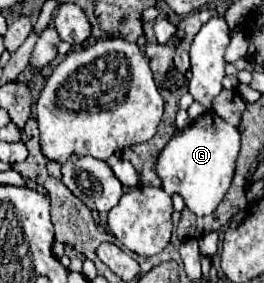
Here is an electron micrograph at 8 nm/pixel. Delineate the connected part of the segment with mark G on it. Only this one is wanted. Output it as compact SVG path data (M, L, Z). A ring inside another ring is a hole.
M208 110L192 126L180 130L160 152L156 172L162 180L162 188L168 194L178 192L184 198L186 206L196 216L210 216L222 202L226 190L230 188L238 150L240 150L238 128L226 124L212 110Z

